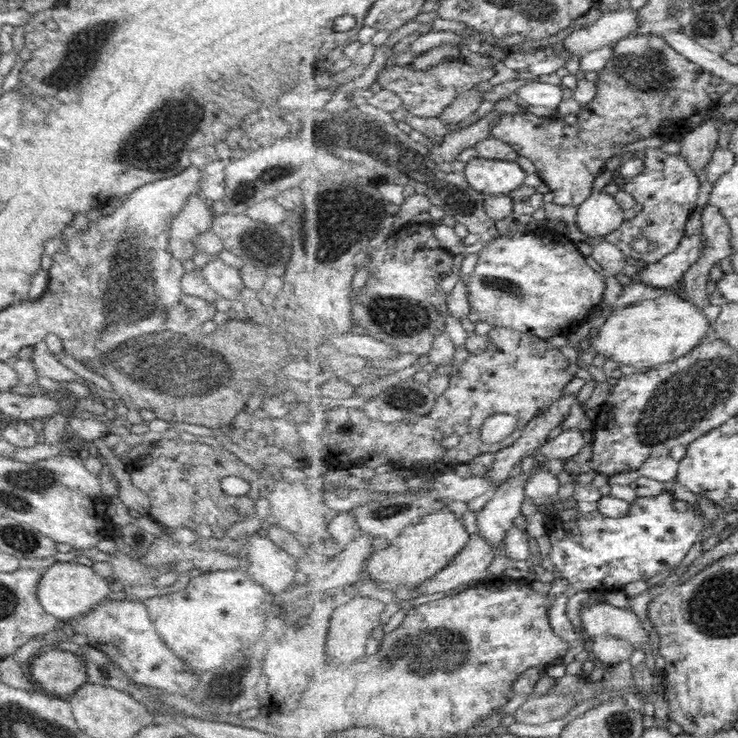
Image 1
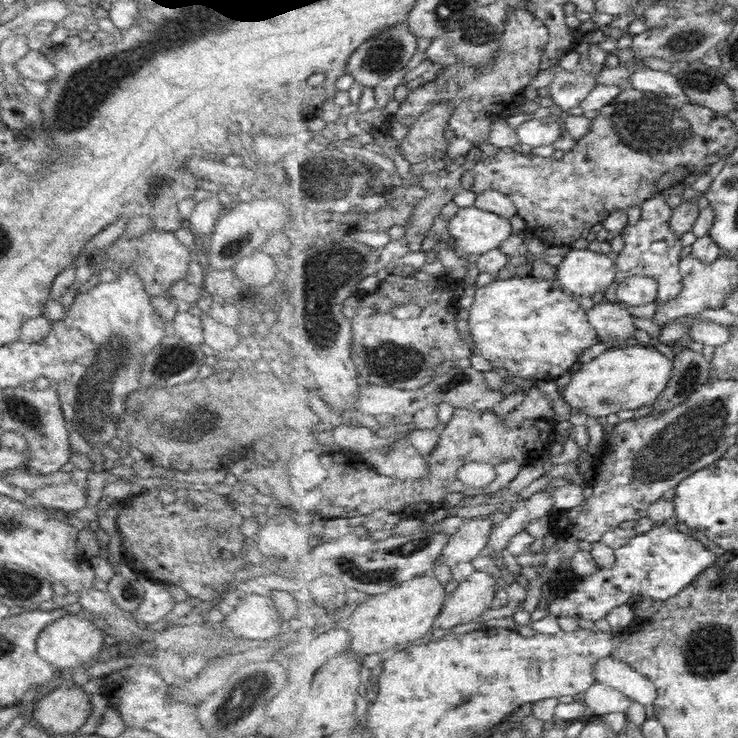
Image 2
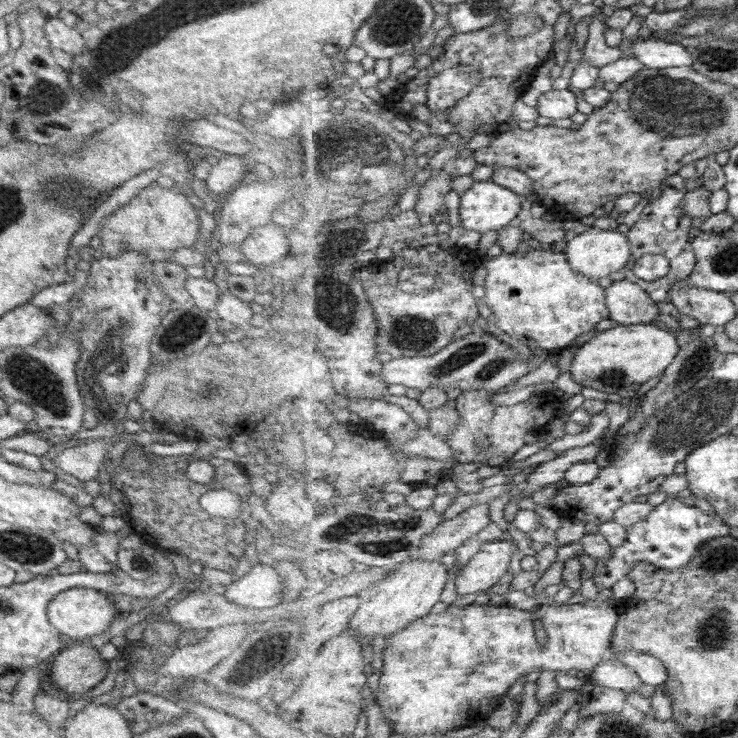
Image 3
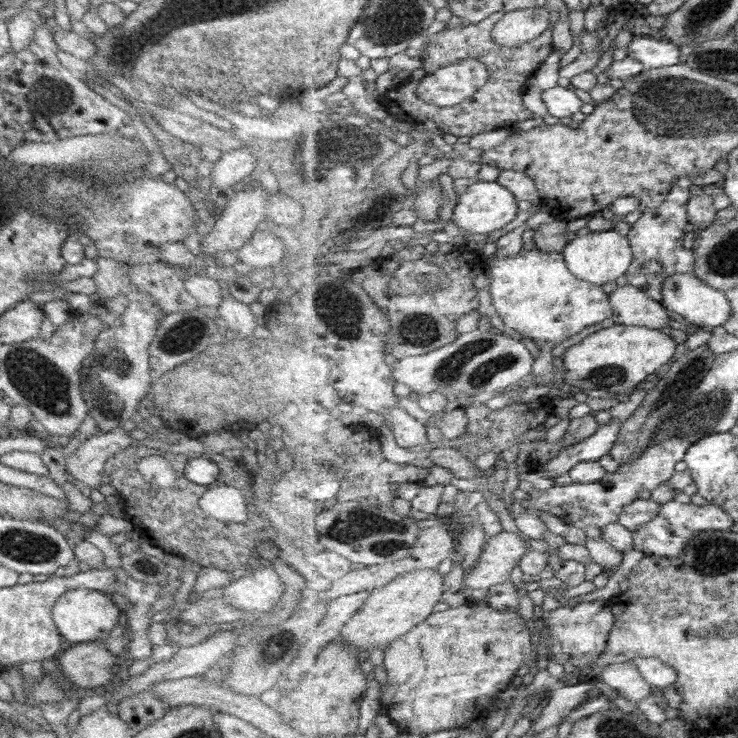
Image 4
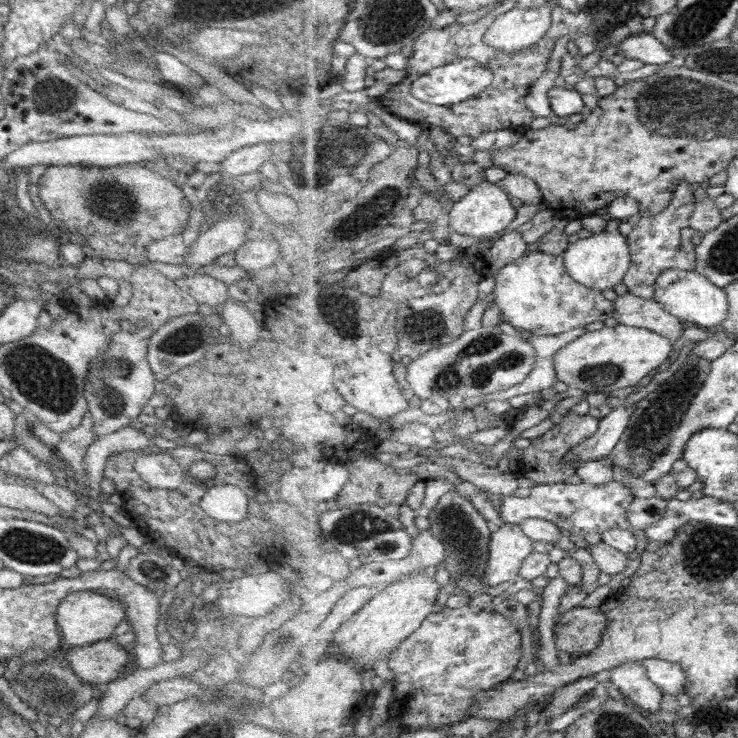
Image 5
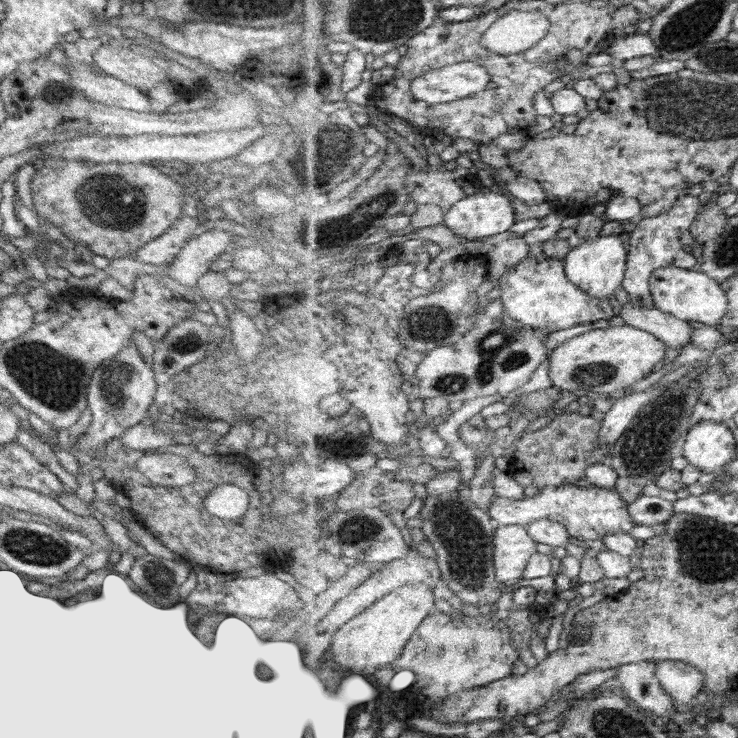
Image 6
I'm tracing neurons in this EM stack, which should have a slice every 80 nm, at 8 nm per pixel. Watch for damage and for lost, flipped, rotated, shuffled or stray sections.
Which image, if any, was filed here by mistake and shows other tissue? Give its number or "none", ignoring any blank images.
none

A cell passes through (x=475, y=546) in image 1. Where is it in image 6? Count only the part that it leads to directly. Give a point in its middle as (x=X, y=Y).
(x=514, y=547)

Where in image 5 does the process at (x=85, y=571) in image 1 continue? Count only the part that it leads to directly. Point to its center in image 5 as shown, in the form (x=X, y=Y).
(x=84, y=618)

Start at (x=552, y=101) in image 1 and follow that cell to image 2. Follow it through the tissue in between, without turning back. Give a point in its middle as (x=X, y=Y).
(x=543, y=131)

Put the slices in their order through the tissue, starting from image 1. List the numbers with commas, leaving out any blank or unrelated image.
1, 2, 3, 4, 5, 6

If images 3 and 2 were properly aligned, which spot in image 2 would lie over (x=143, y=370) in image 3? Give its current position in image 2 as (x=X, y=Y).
(x=133, y=403)

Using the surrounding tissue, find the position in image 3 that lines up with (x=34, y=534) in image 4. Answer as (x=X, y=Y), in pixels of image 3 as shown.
(x=34, y=534)

